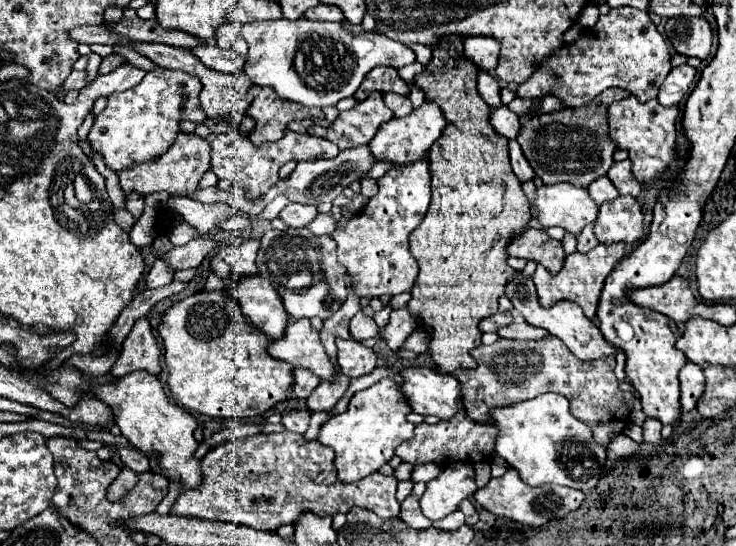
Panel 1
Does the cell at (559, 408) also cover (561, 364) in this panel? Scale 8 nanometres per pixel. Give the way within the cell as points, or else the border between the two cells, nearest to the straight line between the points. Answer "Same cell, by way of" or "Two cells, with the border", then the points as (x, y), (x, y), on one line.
Two cells, with the border (520, 402), (530, 400), (532, 397), (547, 392), (562, 394), (569, 399), (571, 414), (581, 422), (584, 422), (591, 429), (591, 432)

